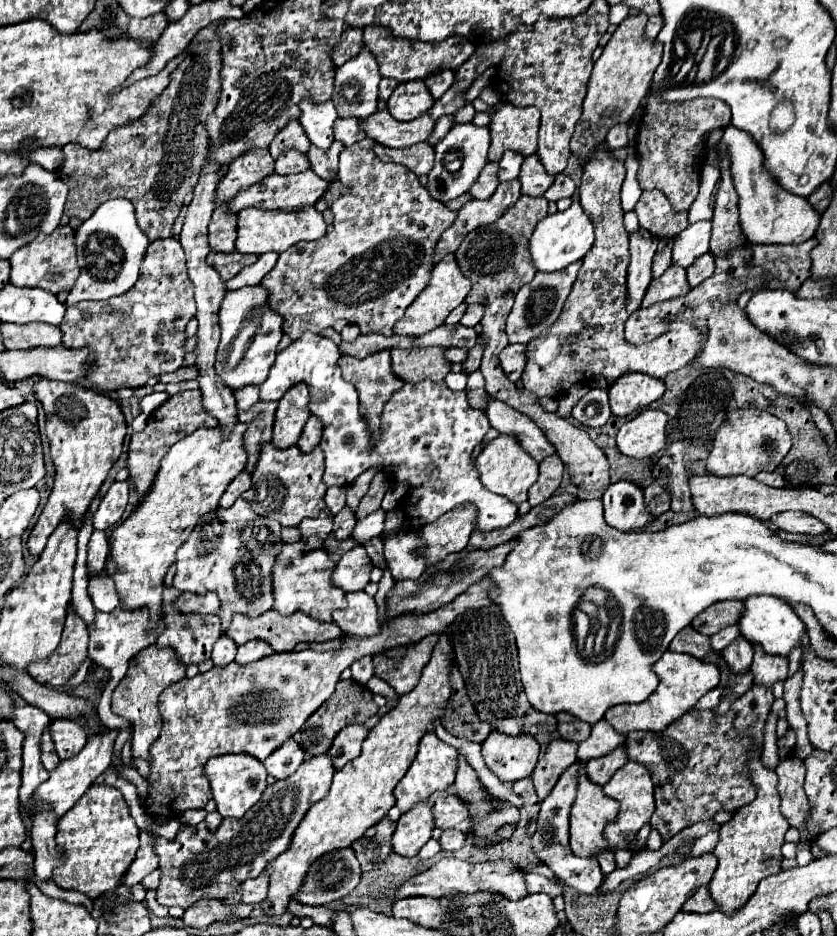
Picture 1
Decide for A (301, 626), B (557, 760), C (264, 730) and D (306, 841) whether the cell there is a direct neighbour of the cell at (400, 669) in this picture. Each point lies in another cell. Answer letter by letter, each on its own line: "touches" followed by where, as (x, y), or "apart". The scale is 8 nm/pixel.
A: apart
B: apart
C: touches (421, 638)
D: touches (423, 669)

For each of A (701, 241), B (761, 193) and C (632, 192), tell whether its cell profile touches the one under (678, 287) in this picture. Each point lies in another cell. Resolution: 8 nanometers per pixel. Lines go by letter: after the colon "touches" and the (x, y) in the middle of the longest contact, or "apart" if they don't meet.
A: touches (678, 264)
B: apart
C: apart

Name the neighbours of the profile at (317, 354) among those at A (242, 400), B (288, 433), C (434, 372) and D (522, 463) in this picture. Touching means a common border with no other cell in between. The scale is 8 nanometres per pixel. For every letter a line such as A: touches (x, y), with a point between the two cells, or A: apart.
A: touches (259, 393)
B: touches (308, 391)
C: touches (424, 380)
D: touches (489, 489)

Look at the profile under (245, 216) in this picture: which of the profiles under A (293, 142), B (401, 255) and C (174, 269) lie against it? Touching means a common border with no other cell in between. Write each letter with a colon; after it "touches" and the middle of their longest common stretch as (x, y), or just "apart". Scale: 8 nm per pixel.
A: apart
B: touches (303, 241)
C: apart

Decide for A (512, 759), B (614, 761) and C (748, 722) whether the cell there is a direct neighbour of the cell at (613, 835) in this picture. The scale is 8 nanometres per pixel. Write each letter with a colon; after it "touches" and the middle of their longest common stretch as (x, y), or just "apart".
A: apart
B: touches (615, 772)
C: touches (652, 783)

